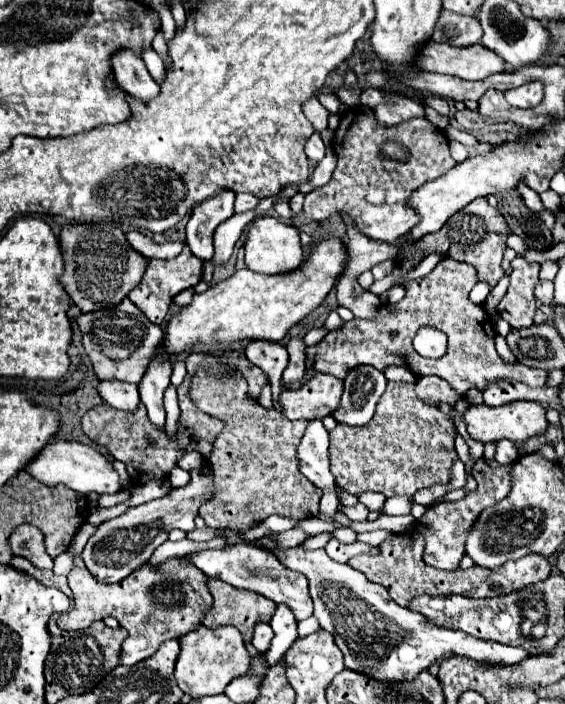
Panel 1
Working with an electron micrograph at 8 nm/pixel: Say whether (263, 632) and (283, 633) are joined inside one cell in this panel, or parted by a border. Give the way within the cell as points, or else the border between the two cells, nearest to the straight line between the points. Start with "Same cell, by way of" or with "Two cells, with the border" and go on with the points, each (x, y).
Two cells, with the border (263, 655), (265, 655), (265, 653), (269, 650), (269, 645), (271, 645), (271, 641), (273, 638), (273, 632), (270, 623)

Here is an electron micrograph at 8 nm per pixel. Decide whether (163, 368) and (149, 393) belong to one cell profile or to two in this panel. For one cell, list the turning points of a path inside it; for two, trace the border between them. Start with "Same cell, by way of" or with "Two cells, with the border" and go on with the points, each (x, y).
Same cell, by way of (146, 383)

